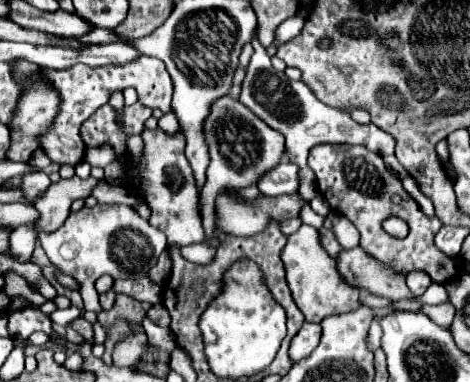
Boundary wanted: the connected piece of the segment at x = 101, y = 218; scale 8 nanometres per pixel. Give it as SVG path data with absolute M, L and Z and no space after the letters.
M98 204L94 208L70 212L66 222L56 232L40 232L40 244L54 266L58 266L62 272L74 276L80 282L84 310L100 314L102 308L96 306L94 290L96 278L100 278L102 274L108 274L116 280L146 276L166 248L166 236L154 226L150 226L148 220L140 218L140 214L130 206Z

